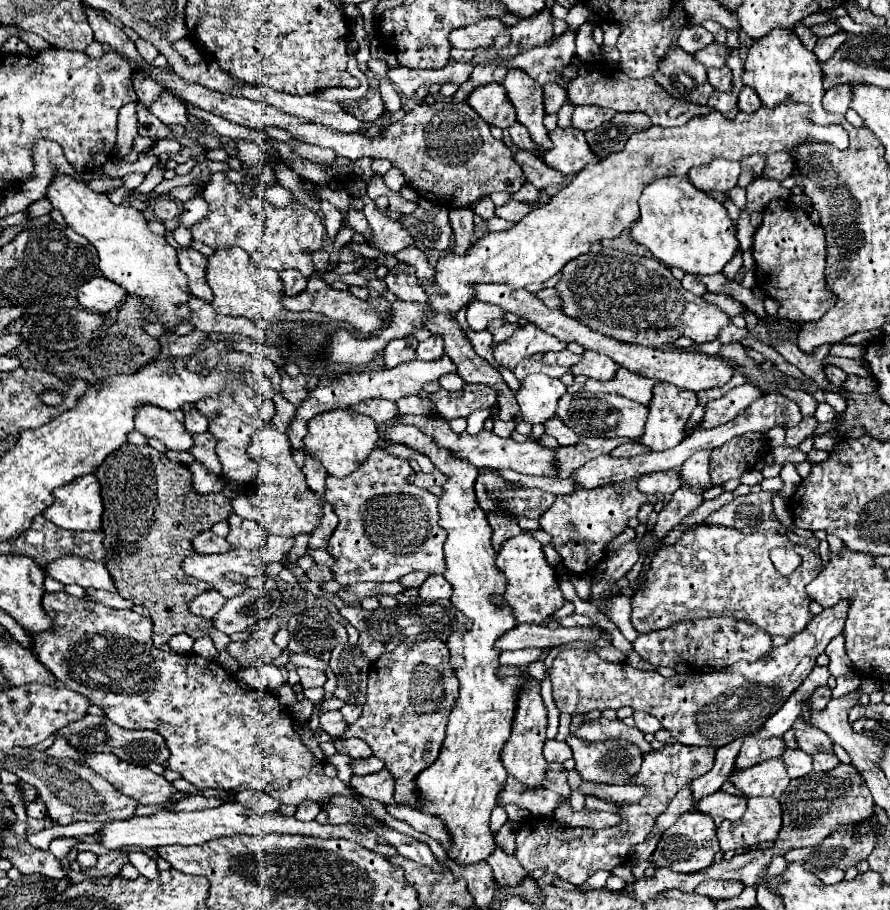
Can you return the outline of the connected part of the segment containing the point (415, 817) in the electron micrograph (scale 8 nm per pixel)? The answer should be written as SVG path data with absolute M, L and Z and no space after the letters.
M390 804L386 806L388 808L388 814L392 814L394 818L400 818L404 822L408 822L412 828L416 828L418 832L426 832L428 836L432 836L434 840L438 840L444 848L450 846L450 838L448 838L448 830L444 828L442 820L438 820L436 816L430 816L430 814L424 814L416 808L410 808L410 806L396 806L396 804Z

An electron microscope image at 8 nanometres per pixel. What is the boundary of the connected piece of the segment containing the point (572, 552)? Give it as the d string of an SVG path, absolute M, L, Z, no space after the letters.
M628 478L616 484L608 484L596 490L578 490L572 494L560 494L548 512L542 514L540 526L552 536L554 550L562 556L564 566L574 574L588 574L598 568L606 556L608 544L624 532L630 518L634 518L642 504L654 500L644 496L636 488L638 478Z

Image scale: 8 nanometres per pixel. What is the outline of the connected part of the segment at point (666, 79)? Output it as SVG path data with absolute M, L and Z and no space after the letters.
M680 46L668 52L668 56L660 62L654 78L670 96L694 104L706 104L714 92L714 88L708 84L706 68Z

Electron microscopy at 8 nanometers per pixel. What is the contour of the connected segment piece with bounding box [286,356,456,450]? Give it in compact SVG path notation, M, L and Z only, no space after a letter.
M440 356L436 360L410 360L404 364L398 364L392 370L378 370L378 372L358 372L358 374L342 374L336 380L326 380L322 378L316 390L310 390L308 398L302 402L302 406L298 408L296 420L292 422L290 430L286 432L290 436L290 444L294 450L302 450L304 448L304 434L306 434L306 424L310 418L330 412L330 410L340 410L340 408L348 408L352 404L358 404L362 400L368 398L386 398L390 402L396 402L404 396L412 396L418 394L422 390L424 384L428 382L438 382L438 378L446 372L454 372L456 368L452 368L452 360L448 360L448 356Z

